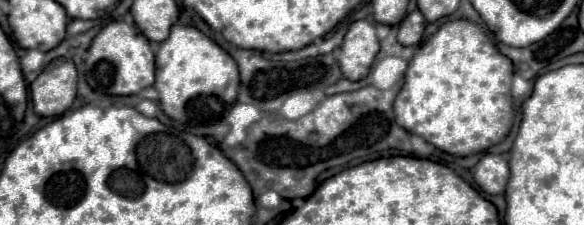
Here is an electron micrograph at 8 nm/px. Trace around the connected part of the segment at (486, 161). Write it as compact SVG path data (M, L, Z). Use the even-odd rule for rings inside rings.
M486 154L474 166L474 180L486 194L504 194L508 182L508 162L500 154Z

